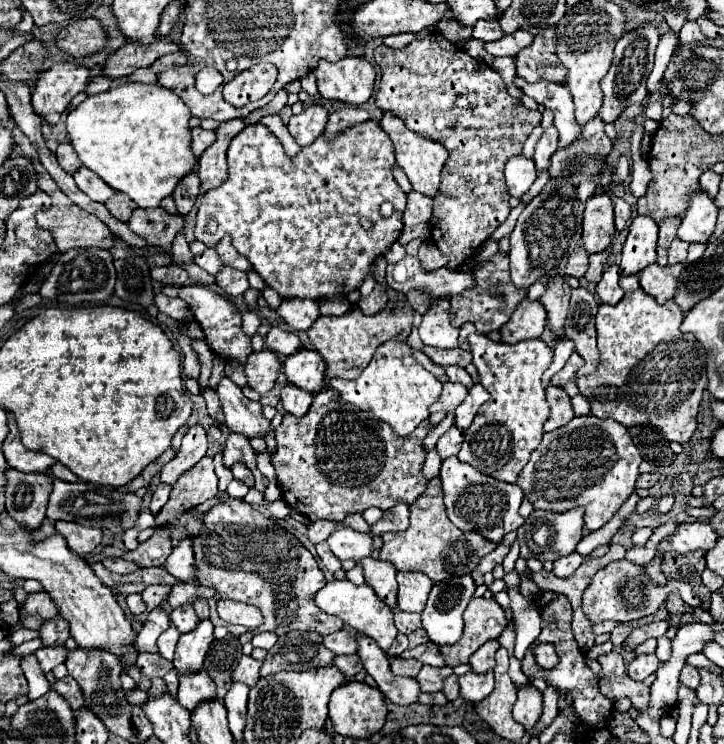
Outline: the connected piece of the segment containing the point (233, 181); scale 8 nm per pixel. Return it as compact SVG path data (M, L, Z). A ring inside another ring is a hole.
M368 120L356 124L334 142L326 142L320 136L314 144L302 148L296 158L288 158L284 154L280 140L276 140L264 124L250 124L236 138L232 138L226 156L228 180L220 188L202 194L194 230L196 240L204 242L208 248L216 248L224 236L230 236L232 246L250 260L262 280L284 300L344 298L348 292L358 290L364 276L372 272L374 260L382 256L402 232L406 194L392 176L392 166L396 162L394 150L388 134L378 122ZM382 202L394 204L394 214L390 218L380 216ZM362 216L374 222L372 230L364 230L360 226L358 220ZM210 220L218 222L218 230L214 234L206 230Z

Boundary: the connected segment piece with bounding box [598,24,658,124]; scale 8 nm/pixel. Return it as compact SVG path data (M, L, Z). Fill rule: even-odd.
M646 24L644 28L630 30L630 32L626 32L618 40L616 50L614 50L614 60L612 60L612 66L610 66L610 72L602 80L604 104L602 104L600 112L598 112L598 116L606 124L612 124L622 114L622 110L626 106L636 104L636 102L642 102L648 96L646 80L648 80L648 74L652 72L652 66L654 66L656 46L658 46L658 28L654 28L652 24Z

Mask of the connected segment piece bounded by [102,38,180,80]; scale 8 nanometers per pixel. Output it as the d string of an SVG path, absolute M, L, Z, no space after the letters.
M156 40L154 44L150 46L142 46L142 44L134 44L134 42L126 42L120 50L116 50L106 62L104 62L104 68L102 68L102 76L106 78L124 78L124 76L130 76L136 68L148 68L152 66L154 60L158 60L160 56L164 54L170 54L170 52L178 52L180 48L174 44L174 42L168 42L168 40Z

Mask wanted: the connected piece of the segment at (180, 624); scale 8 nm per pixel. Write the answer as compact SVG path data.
M182 606L182 608L172 610L170 618L172 618L172 624L178 628L180 634L192 632L196 628L196 624L200 622L200 618L196 616L196 612L194 612L192 606Z

